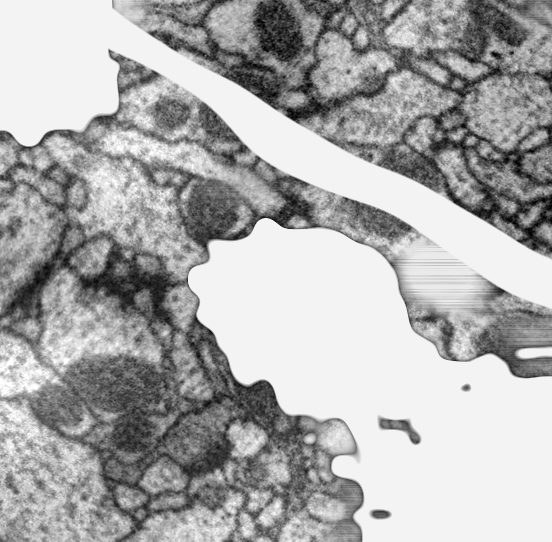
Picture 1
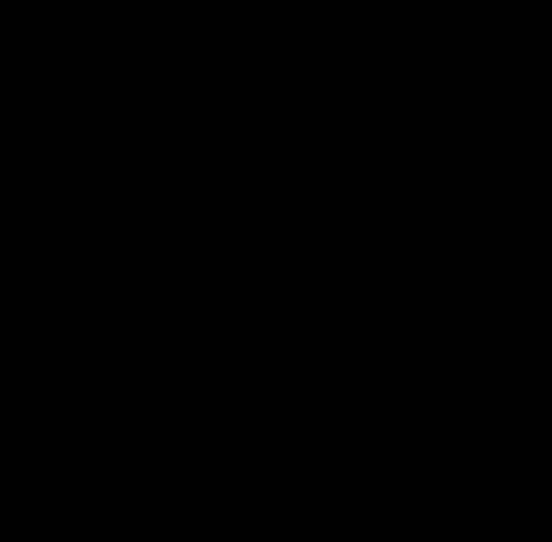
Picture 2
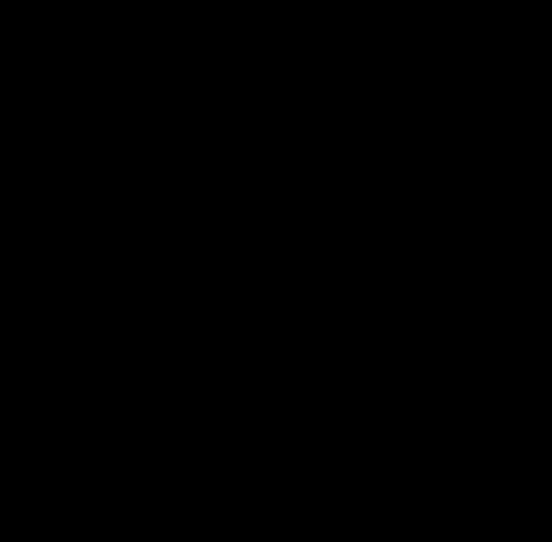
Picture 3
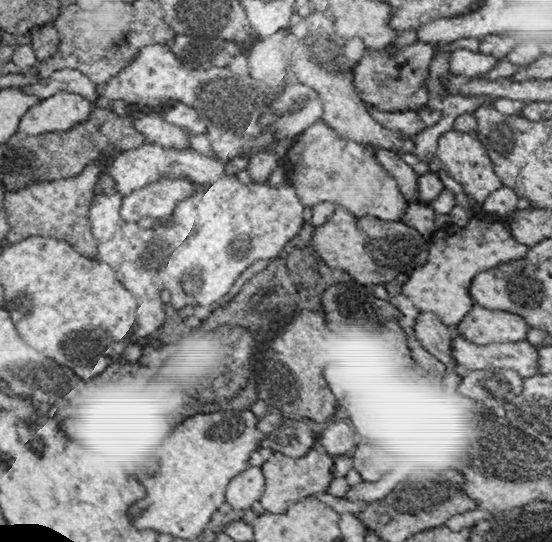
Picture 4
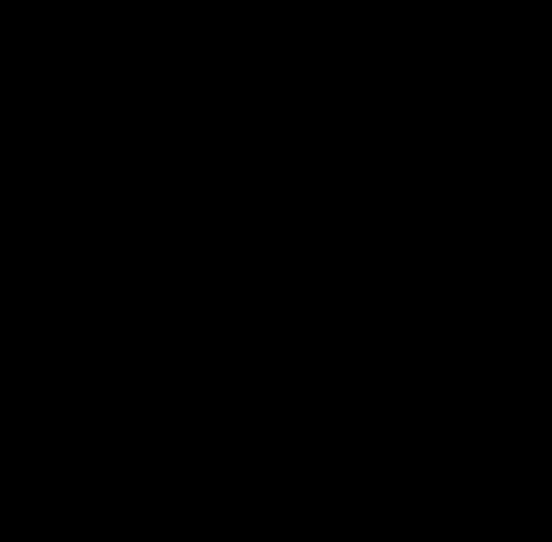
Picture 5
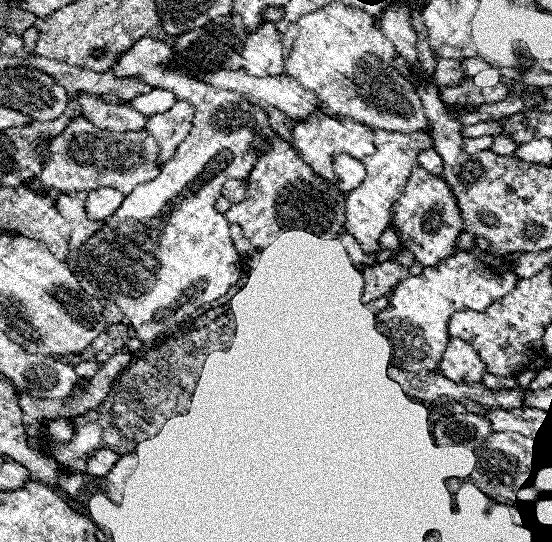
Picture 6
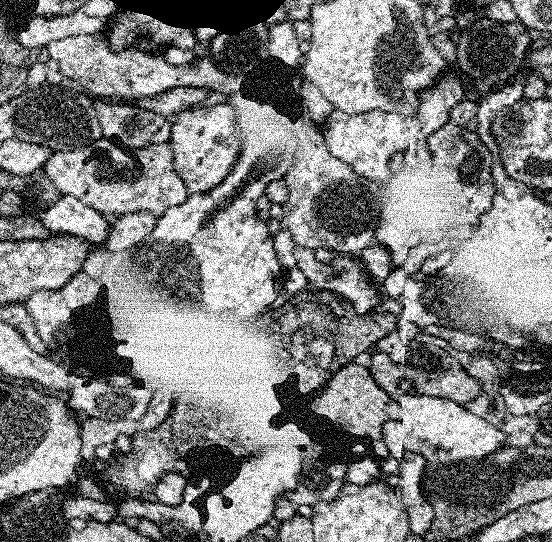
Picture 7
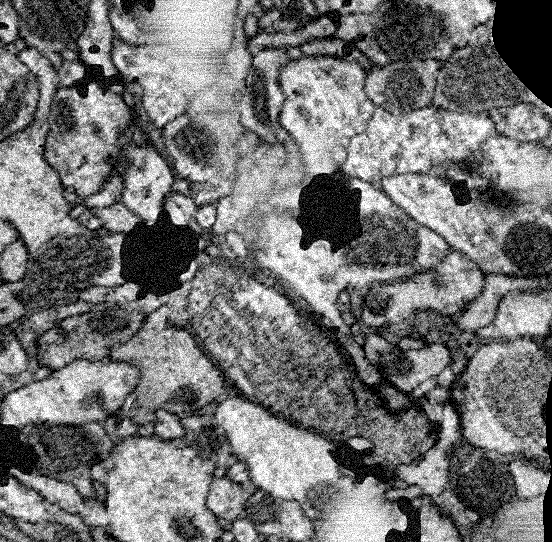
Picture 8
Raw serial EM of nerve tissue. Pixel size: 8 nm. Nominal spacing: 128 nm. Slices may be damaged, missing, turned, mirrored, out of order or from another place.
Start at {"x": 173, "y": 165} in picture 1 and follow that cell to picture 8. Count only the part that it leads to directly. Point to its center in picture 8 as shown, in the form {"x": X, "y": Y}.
{"x": 524, "y": 123}

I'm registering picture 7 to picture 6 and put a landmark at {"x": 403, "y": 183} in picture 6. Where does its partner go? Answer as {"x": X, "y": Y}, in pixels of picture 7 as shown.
{"x": 437, "y": 146}

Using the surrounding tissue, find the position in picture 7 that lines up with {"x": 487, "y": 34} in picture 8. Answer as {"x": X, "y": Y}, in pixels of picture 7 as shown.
{"x": 46, "y": 69}

